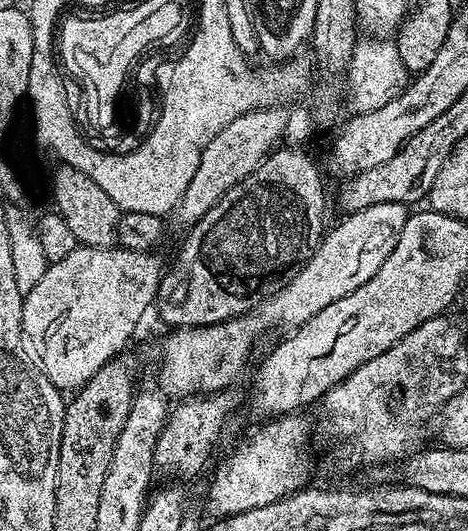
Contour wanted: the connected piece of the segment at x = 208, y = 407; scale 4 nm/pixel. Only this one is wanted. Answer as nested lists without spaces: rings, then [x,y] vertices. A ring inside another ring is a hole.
[[[234,391],[208,392],[180,399],[179,404],[167,413],[161,434],[155,447],[154,471],[163,476],[176,476],[179,480],[191,480],[207,464],[211,450],[219,438],[219,431],[227,415],[235,408]]]

